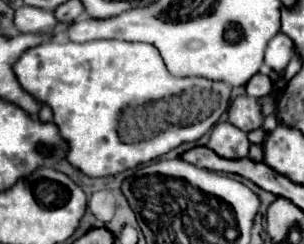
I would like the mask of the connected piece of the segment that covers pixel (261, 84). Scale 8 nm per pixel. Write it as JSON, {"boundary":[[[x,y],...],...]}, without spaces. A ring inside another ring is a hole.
{"boundary":[[[257,73],[257,75],[253,75],[253,79],[247,83],[247,95],[259,99],[259,97],[269,95],[269,93],[271,93],[271,87],[273,87],[271,79],[269,79],[267,75]]]}

